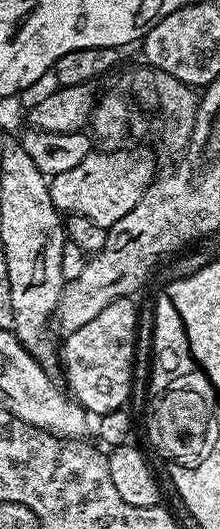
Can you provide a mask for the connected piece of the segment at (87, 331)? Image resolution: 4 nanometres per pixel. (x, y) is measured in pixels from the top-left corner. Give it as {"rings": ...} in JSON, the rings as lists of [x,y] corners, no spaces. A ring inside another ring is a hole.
{"rings":[[[124,298],[117,302],[109,302],[93,322],[85,322],[81,330],[66,333],[64,344],[61,344],[61,368],[67,375],[70,395],[82,406],[84,412],[96,417],[109,414],[113,410],[124,407],[131,396],[131,375],[135,372],[135,331],[139,328],[139,316],[135,313],[136,301]]]}

